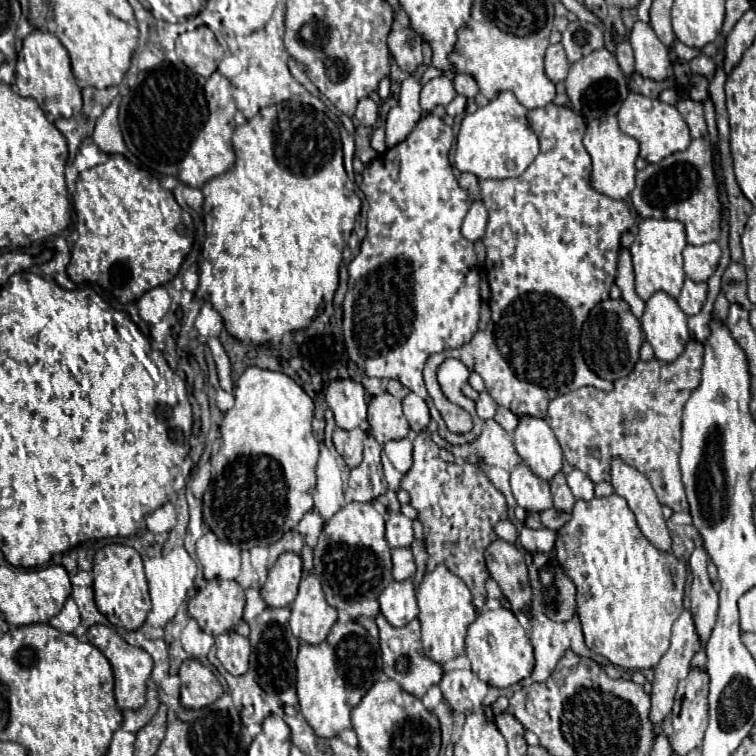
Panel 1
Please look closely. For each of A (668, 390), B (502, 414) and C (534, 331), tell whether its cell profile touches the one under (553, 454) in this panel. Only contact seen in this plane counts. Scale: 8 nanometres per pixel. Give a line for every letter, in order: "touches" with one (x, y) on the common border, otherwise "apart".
A: touches (554, 434)
B: touches (516, 426)
C: touches (531, 415)

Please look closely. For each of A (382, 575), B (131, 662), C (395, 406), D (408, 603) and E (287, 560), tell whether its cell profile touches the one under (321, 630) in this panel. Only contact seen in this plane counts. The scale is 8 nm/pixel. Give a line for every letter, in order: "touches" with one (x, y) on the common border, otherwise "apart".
A: touches (324, 593)
B: apart
C: apart
D: apart
E: touches (297, 590)

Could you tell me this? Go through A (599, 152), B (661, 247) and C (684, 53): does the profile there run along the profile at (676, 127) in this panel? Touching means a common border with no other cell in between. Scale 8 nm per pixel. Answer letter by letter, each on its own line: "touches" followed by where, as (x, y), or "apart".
A: touches (628, 135)
B: apart
C: apart

